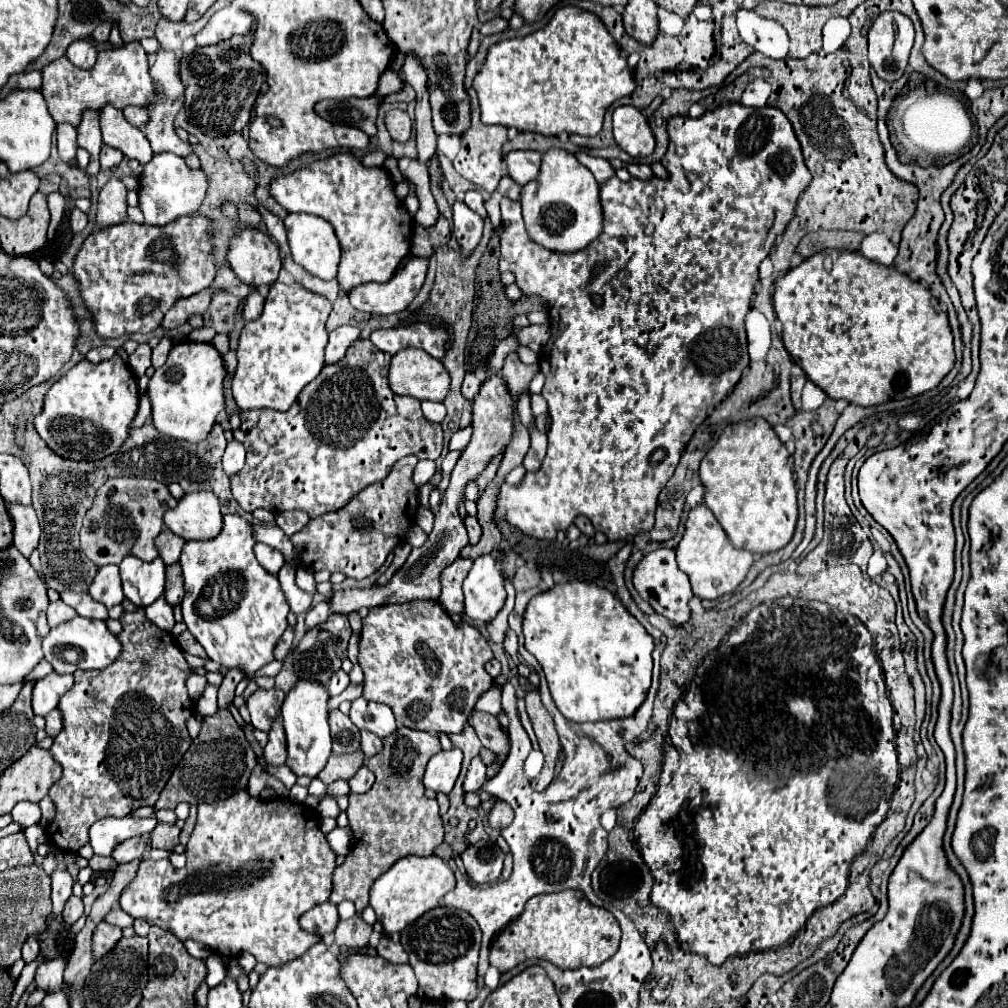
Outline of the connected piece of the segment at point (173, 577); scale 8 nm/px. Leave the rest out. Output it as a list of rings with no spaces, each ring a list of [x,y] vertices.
[[[170,564],[166,570],[166,590],[164,596],[168,600],[168,604],[176,606],[182,602],[184,596],[184,580],[182,580],[182,568],[180,564]]]

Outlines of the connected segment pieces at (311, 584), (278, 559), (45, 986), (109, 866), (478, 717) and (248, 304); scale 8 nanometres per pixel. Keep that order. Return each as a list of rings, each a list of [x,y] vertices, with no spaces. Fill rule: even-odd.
[[[298,568],[296,570],[296,584],[302,588],[302,592],[310,594],[310,596],[316,596],[316,580],[314,580],[314,572],[306,570],[306,568]]]
[[[258,542],[258,544],[254,546],[254,554],[256,554],[258,562],[260,562],[268,572],[272,572],[272,574],[278,574],[278,570],[280,570],[282,564],[284,564],[282,552],[276,550],[276,548],[270,548],[270,546],[266,546],[266,544],[260,544],[260,542]]]
[[[62,958],[40,964],[38,970],[36,970],[36,976],[34,976],[36,988],[44,990],[46,994],[62,990],[62,972],[64,972],[64,966],[66,966],[66,960],[62,960]]]
[[[92,856],[90,860],[88,860],[88,864],[90,864],[90,868],[94,870],[94,872],[110,872],[110,870],[114,870],[118,864],[112,860],[112,858],[108,858],[108,856]]]
[[[474,710],[470,724],[474,726],[482,746],[488,748],[496,756],[494,766],[500,766],[502,760],[506,758],[506,752],[508,752],[508,736],[502,732],[496,716]]]
[[[252,292],[246,300],[244,300],[244,308],[242,308],[242,318],[248,322],[248,320],[256,320],[262,312],[262,306],[264,306],[264,296],[256,292]]]

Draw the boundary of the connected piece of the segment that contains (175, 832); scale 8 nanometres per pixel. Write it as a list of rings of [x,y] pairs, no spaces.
[[[158,822],[158,826],[154,828],[154,832],[150,834],[152,848],[164,848],[164,850],[172,850],[178,844],[178,836],[180,836],[180,828],[176,824],[164,824]]]

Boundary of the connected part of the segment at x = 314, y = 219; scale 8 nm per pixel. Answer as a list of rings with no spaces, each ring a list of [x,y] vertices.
[[[286,214],[284,226],[288,232],[292,258],[300,266],[304,266],[310,274],[314,274],[322,280],[334,280],[336,272],[338,272],[338,262],[340,262],[340,242],[336,238],[332,224],[328,224],[326,220],[320,220],[318,216],[312,216],[312,214]]]

